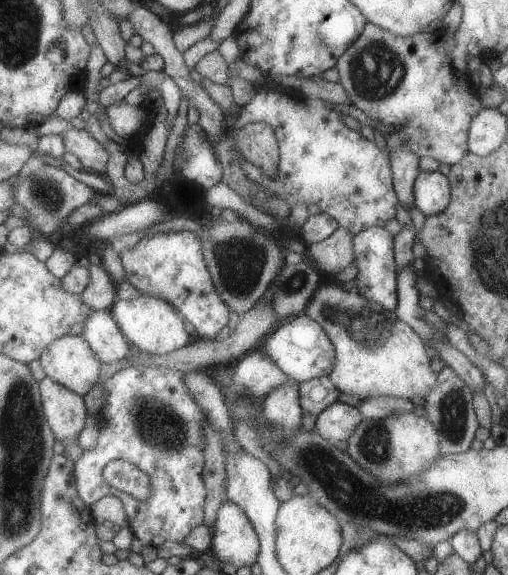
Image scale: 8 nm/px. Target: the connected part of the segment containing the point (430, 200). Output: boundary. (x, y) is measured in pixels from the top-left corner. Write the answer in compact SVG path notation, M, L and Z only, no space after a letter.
M419 172L414 183L414 206L423 215L440 214L451 203L448 176L441 172Z

